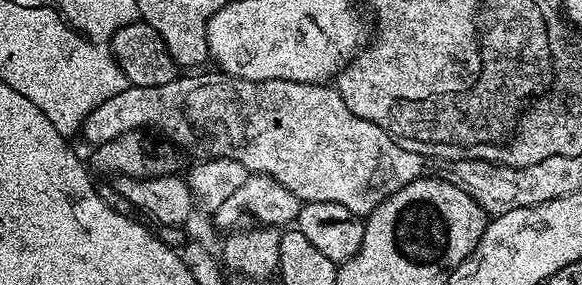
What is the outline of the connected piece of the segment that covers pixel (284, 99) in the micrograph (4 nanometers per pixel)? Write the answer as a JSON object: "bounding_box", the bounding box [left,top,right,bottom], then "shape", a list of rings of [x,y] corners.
{"bounding_box":[80,70,427,218],"shape":[[[214,70],[211,76],[194,75],[198,74],[179,74],[172,82],[164,82],[164,86],[127,86],[87,114],[80,136],[88,145],[95,146],[135,130],[151,128],[164,139],[182,148],[191,148],[198,158],[228,158],[240,162],[247,173],[270,176],[280,182],[296,194],[300,202],[340,202],[340,206],[346,206],[359,218],[369,216],[384,198],[408,186],[408,182],[419,180],[427,171],[427,157],[404,150],[404,146],[380,130],[380,126],[356,118],[356,114],[344,106],[344,98],[340,98],[337,87],[287,80],[252,82],[229,76],[221,70]]]}

